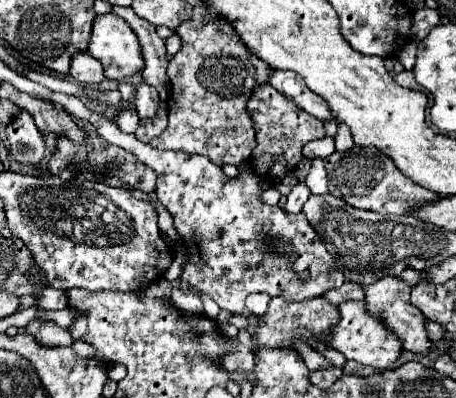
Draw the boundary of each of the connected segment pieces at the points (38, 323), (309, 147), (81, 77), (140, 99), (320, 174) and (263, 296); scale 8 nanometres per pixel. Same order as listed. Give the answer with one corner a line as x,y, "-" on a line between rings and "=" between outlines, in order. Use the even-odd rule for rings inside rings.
35,319
27,325
27,333
31,333
33,337
37,337
37,341
41,345
55,345
55,347
67,347
67,345
73,345
73,337
67,329
61,329
57,327
55,323
51,321
41,321
41,319
=
328,136
307,143
302,150
303,156
308,159
309,157
324,159
334,152
334,139
=
77,53
71,61
71,77
83,85
99,85
105,79
103,67
89,53
=
141,81
137,87
135,87
135,99
133,99
137,111
139,111
139,117
141,119
149,119
155,115
157,107
159,107
159,95
157,95
157,89
151,87
149,83
=
321,159
311,161
311,171
307,175
305,185
311,189
313,195
325,195
327,193
327,173
325,173
325,165
=
255,293
255,295
249,295
247,297
247,311
249,313
253,313
253,315
257,315
257,317
261,317
261,315
265,315
267,313
267,305
269,305
269,299
271,297
267,297
267,293

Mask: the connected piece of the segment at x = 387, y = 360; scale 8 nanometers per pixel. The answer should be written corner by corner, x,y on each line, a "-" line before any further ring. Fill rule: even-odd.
345,301
339,305
339,311
341,311
341,321
331,329
333,339
327,341
333,349
343,353
347,359
377,369
389,369
399,359
403,351
403,343
395,333
391,333
391,329
387,329
387,325
383,325
383,321
367,313
365,301

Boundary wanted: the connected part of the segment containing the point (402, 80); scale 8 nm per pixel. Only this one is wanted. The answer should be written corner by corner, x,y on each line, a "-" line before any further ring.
403,71
403,73
395,75
393,79
395,79
397,85
401,85
401,87
405,87
405,89
415,89
415,91
421,91
421,89
423,89
423,87
415,81
415,77
413,77
411,71

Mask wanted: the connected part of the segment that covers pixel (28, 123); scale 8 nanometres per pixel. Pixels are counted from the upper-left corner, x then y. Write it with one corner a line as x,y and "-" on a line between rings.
19,109
13,121
7,125
7,139
11,143
11,155
23,165
37,165
43,159
45,145
35,121
25,109

